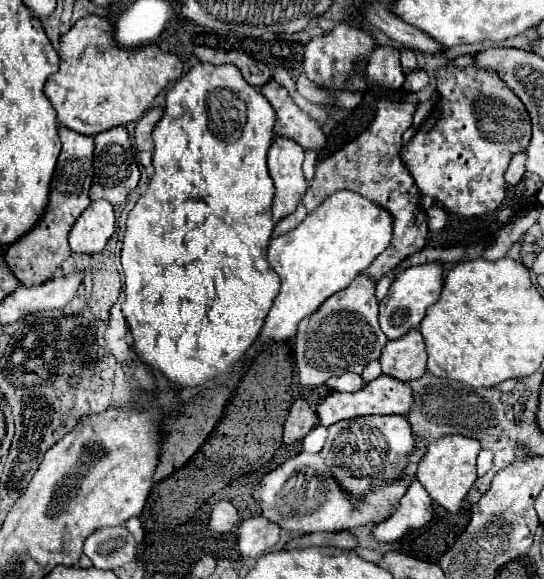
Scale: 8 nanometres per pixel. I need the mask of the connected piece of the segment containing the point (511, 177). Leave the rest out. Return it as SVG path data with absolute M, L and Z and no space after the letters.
M519 153L519 155L515 155L513 159L511 159L511 163L509 163L509 167L507 167L507 171L505 171L505 183L507 185L517 185L519 181L521 181L521 177L523 177L523 173L525 173L525 153Z

